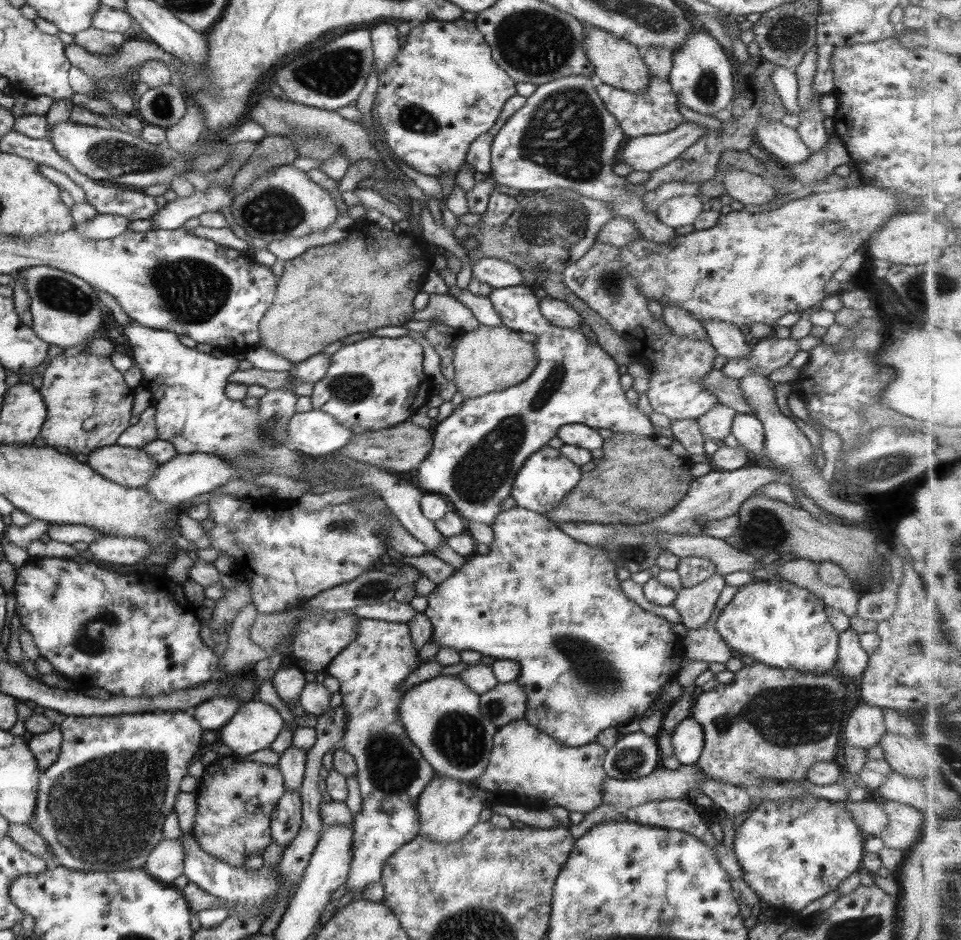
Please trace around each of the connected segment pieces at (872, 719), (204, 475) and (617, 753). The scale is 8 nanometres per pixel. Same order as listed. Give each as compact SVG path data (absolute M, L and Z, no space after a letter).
M863 703L849 713L843 728L843 742L859 750L869 750L878 744L879 737L886 731L882 708Z
M181 453L158 465L151 480L140 489L150 492L155 500L171 503L176 507L180 502L185 502L199 494L207 494L218 486L223 486L227 480L238 477L238 474L238 470L223 457L209 453Z
M641 731L618 735L611 748L606 750L602 768L606 777L615 780L630 780L647 776L659 767L657 762L656 737L645 736Z

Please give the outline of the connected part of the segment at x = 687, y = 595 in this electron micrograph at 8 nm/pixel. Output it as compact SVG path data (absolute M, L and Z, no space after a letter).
M714 572L707 580L704 580L699 584L694 584L689 588L681 588L675 593L674 599L672 600L672 606L679 613L680 623L686 630L695 630L702 624L705 624L724 584L725 581L723 580L723 577L717 572Z

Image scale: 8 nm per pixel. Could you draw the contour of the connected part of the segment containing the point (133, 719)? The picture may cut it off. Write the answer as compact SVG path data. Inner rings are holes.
M173 710L157 713L125 713L115 716L66 716L58 725L62 734L59 753L55 761L40 772L36 792L35 812L29 820L31 827L43 840L54 862L67 870L77 872L115 872L120 869L142 869L145 859L153 847L162 839L162 827L165 817L172 812L176 796L179 794L179 783L188 774L189 762L199 748L202 728L192 717L190 711Z

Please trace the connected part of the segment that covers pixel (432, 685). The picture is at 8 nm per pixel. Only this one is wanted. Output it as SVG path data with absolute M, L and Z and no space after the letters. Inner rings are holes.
M456 675L433 677L406 690L397 701L398 721L407 738L420 751L421 757L433 769L435 775L443 775L462 783L470 783L479 779L488 766L492 750L492 735L497 729L480 713L479 695L469 690Z

